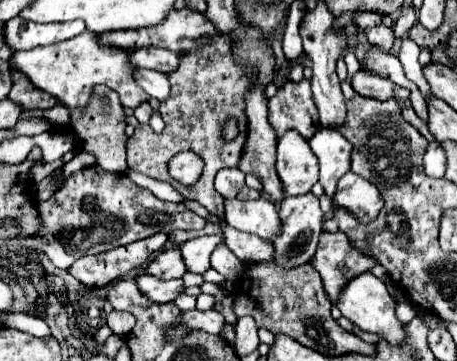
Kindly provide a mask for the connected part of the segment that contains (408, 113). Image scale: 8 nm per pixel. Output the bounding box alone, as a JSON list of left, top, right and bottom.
[403,108,435,142]

